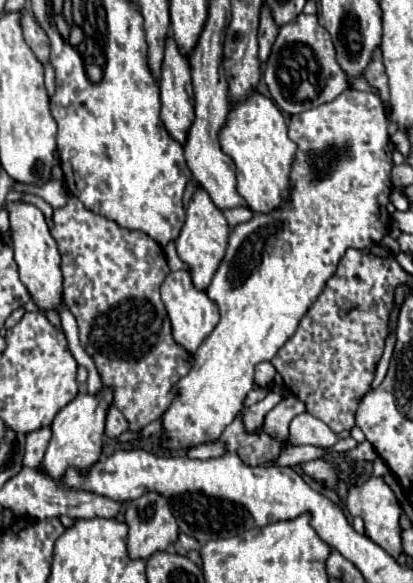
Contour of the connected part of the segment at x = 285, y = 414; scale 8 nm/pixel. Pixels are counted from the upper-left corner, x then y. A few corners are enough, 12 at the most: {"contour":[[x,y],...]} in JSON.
{"contour":[[296,396],[284,398],[264,420],[264,430],[288,440],[288,424],[306,412]]}

